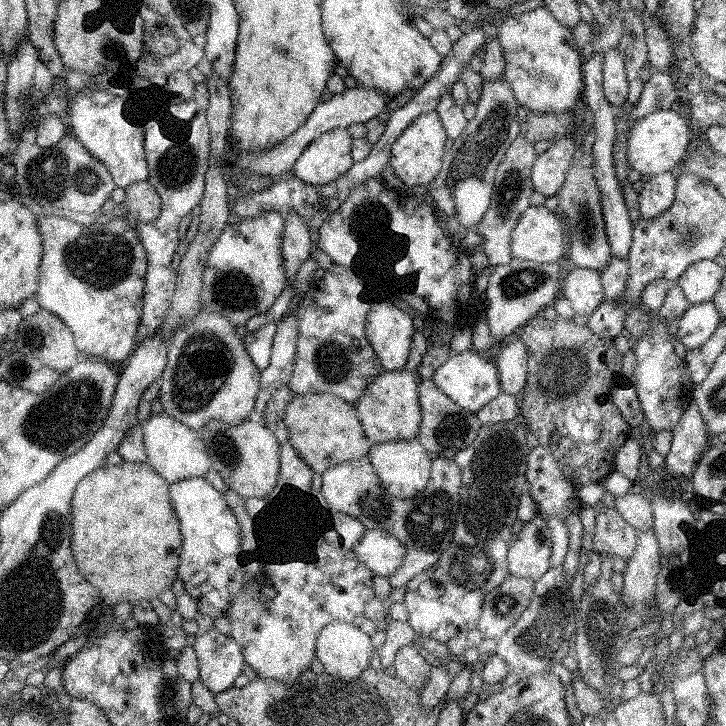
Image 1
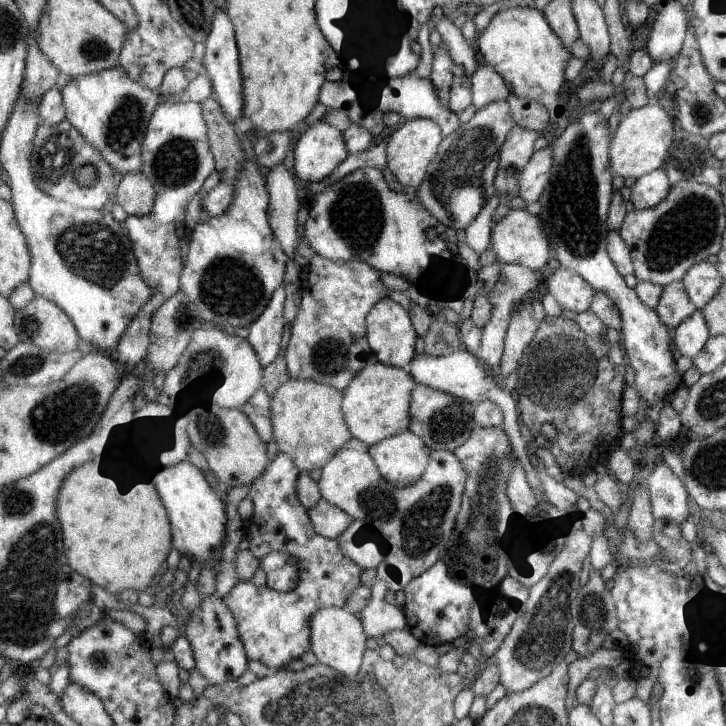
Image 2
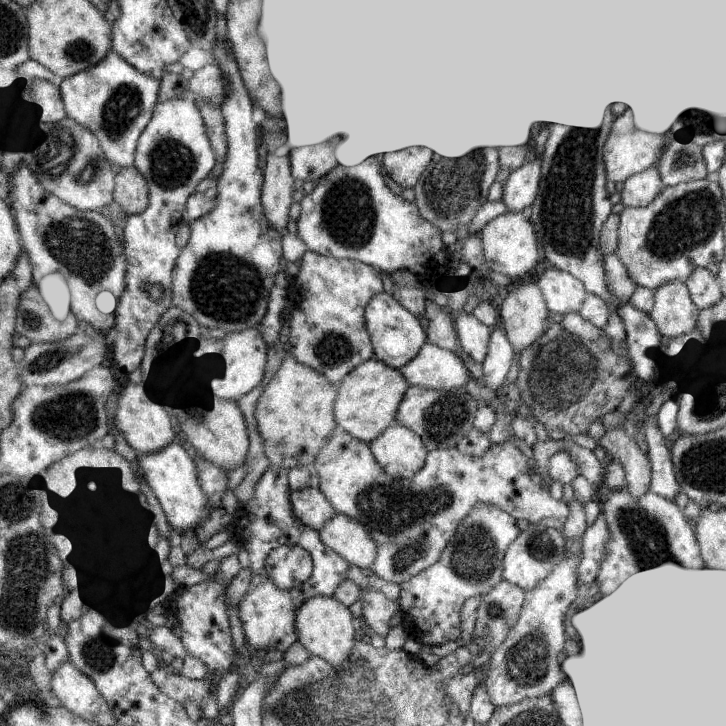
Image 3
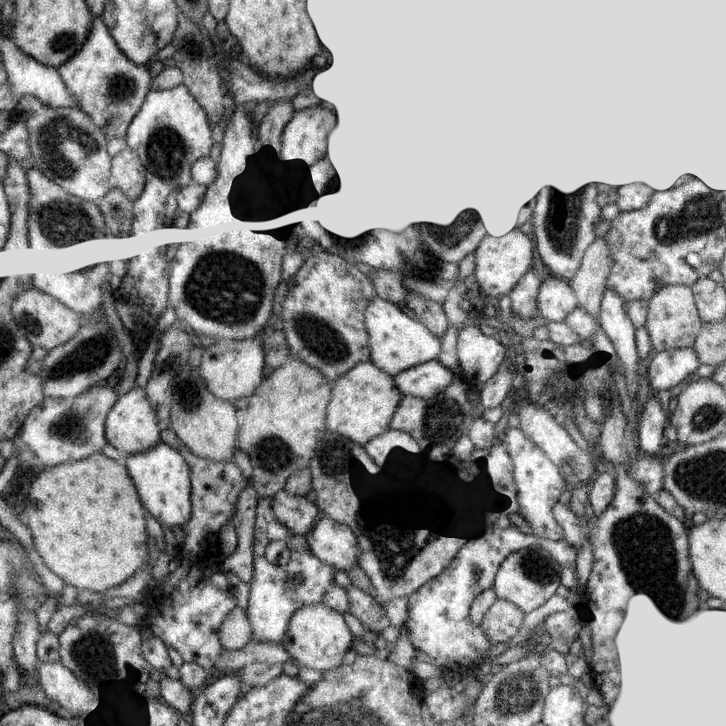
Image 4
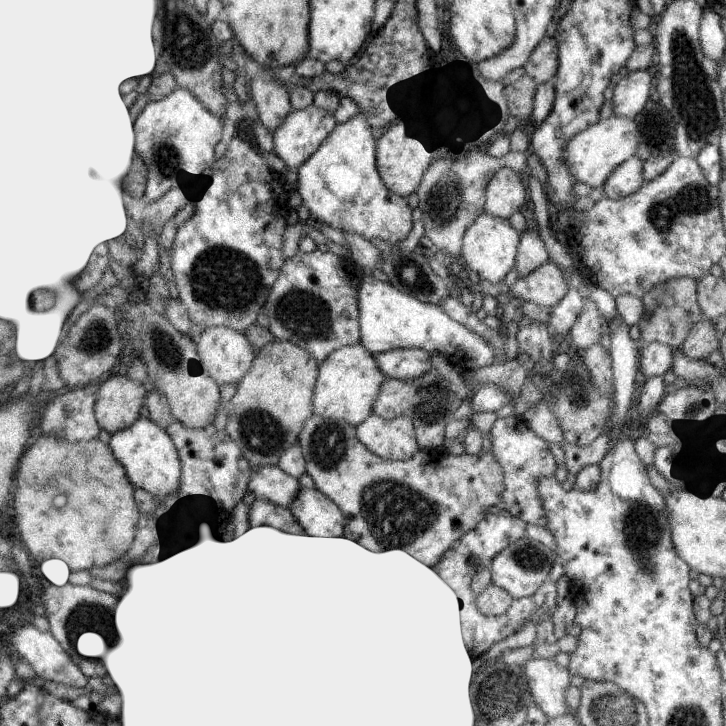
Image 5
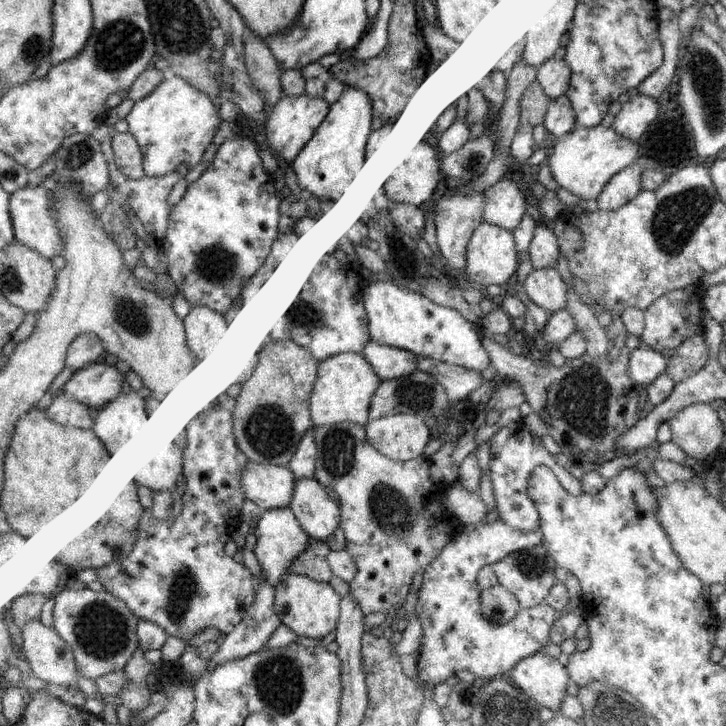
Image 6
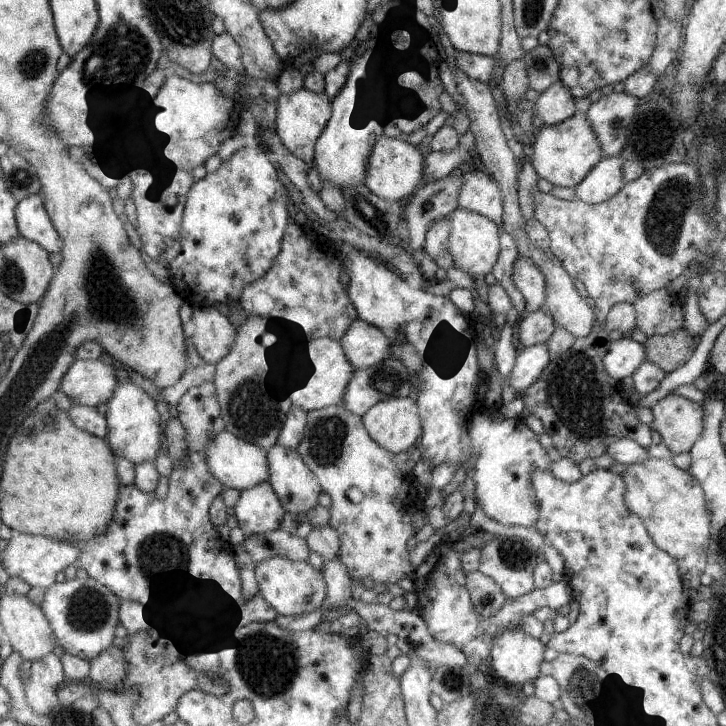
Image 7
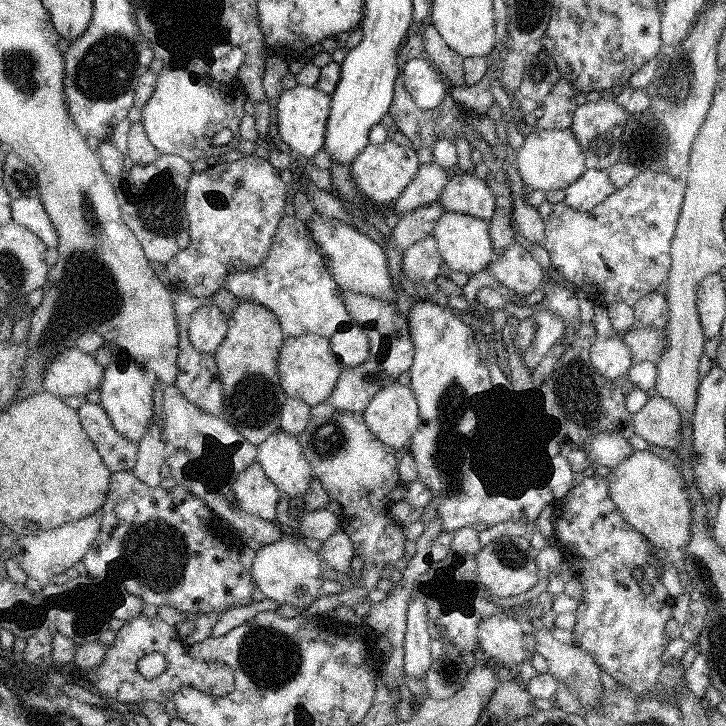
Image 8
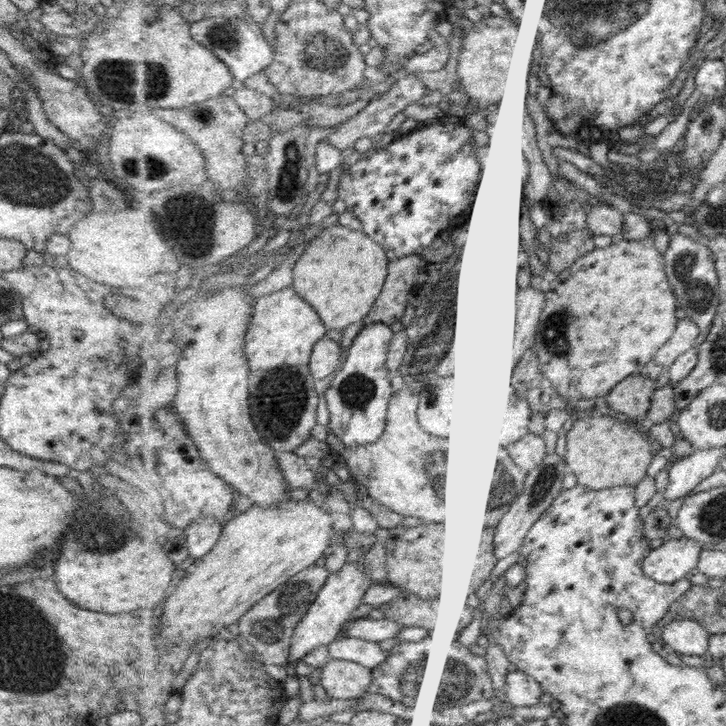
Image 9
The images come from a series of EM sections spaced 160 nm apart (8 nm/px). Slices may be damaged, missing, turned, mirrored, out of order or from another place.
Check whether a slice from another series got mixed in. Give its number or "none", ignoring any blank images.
9

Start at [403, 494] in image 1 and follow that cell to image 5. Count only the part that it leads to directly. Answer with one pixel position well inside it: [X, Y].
[397, 439]

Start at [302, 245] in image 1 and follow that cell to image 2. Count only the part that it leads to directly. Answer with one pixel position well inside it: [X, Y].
[286, 202]

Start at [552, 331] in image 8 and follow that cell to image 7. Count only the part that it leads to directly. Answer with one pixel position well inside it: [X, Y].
[529, 361]

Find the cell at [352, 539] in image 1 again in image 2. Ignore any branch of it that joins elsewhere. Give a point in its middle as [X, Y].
[332, 522]

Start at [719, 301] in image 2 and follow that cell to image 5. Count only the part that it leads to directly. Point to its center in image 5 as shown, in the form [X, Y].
[702, 340]

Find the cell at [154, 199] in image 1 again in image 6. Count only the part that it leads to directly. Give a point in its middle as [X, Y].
[129, 154]

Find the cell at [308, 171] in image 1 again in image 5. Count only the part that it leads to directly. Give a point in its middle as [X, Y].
[300, 138]

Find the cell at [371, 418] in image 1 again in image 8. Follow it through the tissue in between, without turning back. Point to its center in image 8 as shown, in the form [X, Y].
[309, 370]

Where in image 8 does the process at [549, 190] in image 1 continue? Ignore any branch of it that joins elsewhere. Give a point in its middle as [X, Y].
[468, 194]

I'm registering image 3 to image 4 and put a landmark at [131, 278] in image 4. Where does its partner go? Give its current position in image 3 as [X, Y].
[130, 269]

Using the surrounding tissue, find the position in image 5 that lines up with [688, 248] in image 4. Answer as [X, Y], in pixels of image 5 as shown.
[687, 242]

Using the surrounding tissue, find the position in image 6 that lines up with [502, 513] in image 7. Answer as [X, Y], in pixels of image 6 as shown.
[509, 520]

